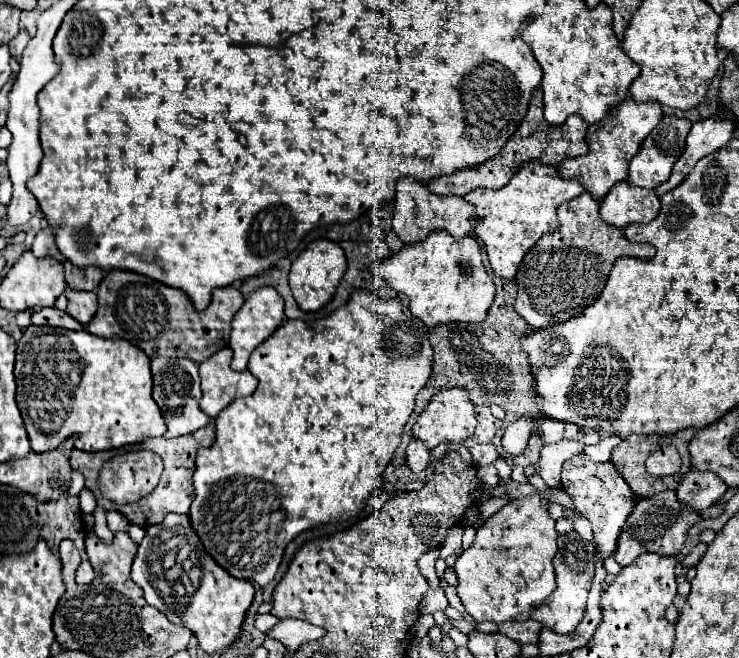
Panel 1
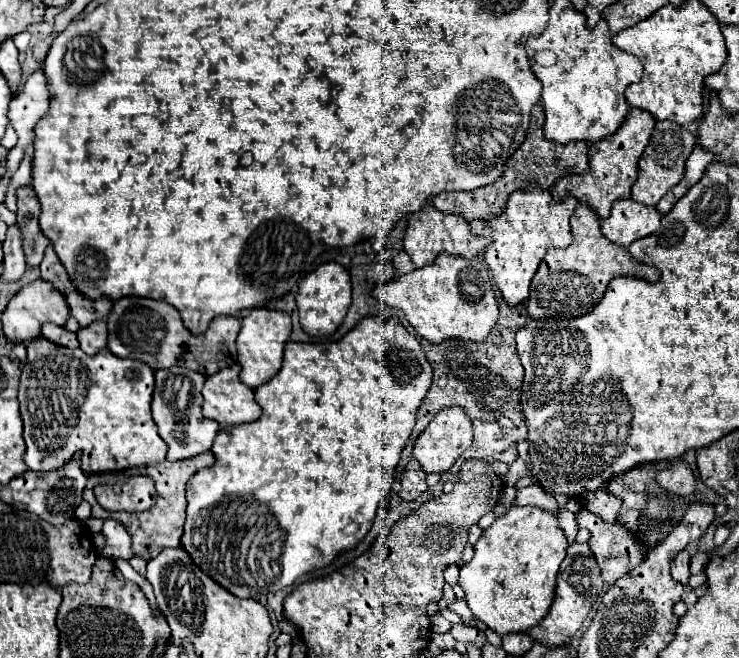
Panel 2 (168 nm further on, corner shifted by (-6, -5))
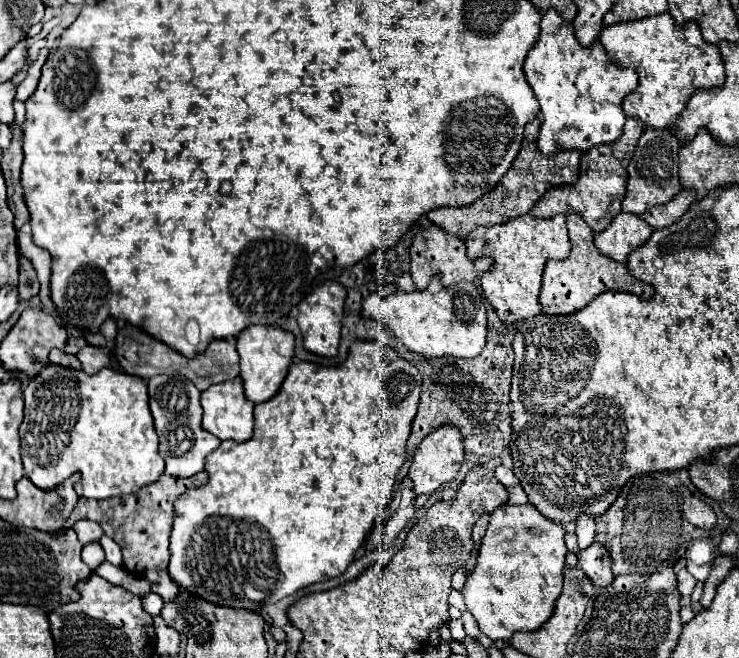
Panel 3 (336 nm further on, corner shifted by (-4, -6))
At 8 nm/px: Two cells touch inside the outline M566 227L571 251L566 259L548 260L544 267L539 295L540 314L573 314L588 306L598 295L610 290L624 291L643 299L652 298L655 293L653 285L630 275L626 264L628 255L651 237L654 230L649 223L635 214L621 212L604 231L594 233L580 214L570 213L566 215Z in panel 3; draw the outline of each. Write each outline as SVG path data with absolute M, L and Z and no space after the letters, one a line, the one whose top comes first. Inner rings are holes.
M621 212L604 231L594 233L594 242L602 255L626 264L628 255L642 247L653 231L653 227L640 219L640 216Z
M578 213L566 215L566 227L571 242L571 251L562 260L548 260L542 275L539 295L540 314L570 315L584 309L598 295L605 291L617 290L635 294L638 298L649 299L655 293L653 285L639 281L629 274L627 264L615 262L615 259L602 255L594 242L594 232Z

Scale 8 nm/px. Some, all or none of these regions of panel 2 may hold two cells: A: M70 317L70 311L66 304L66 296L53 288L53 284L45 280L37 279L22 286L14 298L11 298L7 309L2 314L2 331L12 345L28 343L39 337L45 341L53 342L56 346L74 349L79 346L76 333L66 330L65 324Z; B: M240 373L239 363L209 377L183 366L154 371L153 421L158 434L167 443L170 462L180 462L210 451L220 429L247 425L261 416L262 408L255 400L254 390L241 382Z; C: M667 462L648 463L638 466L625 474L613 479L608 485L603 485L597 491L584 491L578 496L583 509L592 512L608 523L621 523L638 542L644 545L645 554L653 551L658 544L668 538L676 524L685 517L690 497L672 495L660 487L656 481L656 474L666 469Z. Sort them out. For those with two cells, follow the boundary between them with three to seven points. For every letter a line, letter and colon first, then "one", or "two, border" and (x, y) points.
A: two, border (64, 327), (47, 322), (41, 328), (42, 336)
B: two, border (206, 377), (200, 390), (202, 396), (201, 412), (208, 419), (214, 420), (220, 428)
C: two, border (606, 485), (606, 491), (621, 500), (616, 515), (617, 520)

